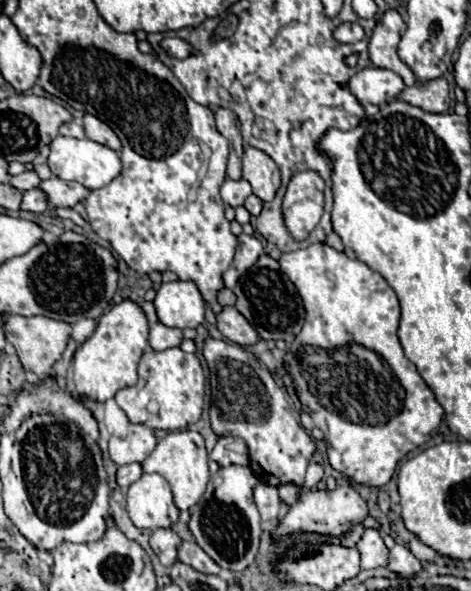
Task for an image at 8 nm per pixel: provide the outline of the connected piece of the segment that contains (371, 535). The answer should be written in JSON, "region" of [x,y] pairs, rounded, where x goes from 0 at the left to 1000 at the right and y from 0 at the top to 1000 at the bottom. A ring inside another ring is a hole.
{"region":[[[777,893],[764,917],[756,920],[764,934],[764,961],[786,964],[803,958],[820,958],[824,951],[824,927],[811,914],[811,900],[803,893]]]}

